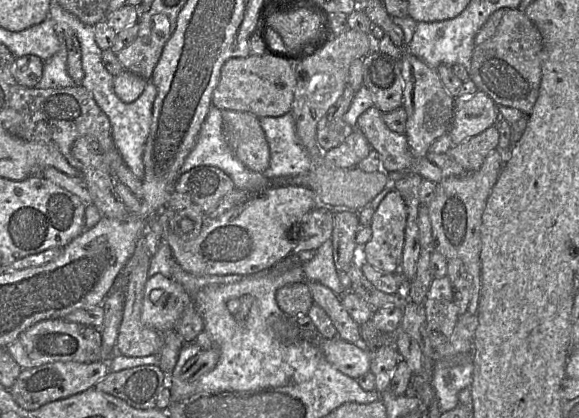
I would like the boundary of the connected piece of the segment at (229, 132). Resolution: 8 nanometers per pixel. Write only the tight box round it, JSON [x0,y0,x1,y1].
[222,110,270,173]

